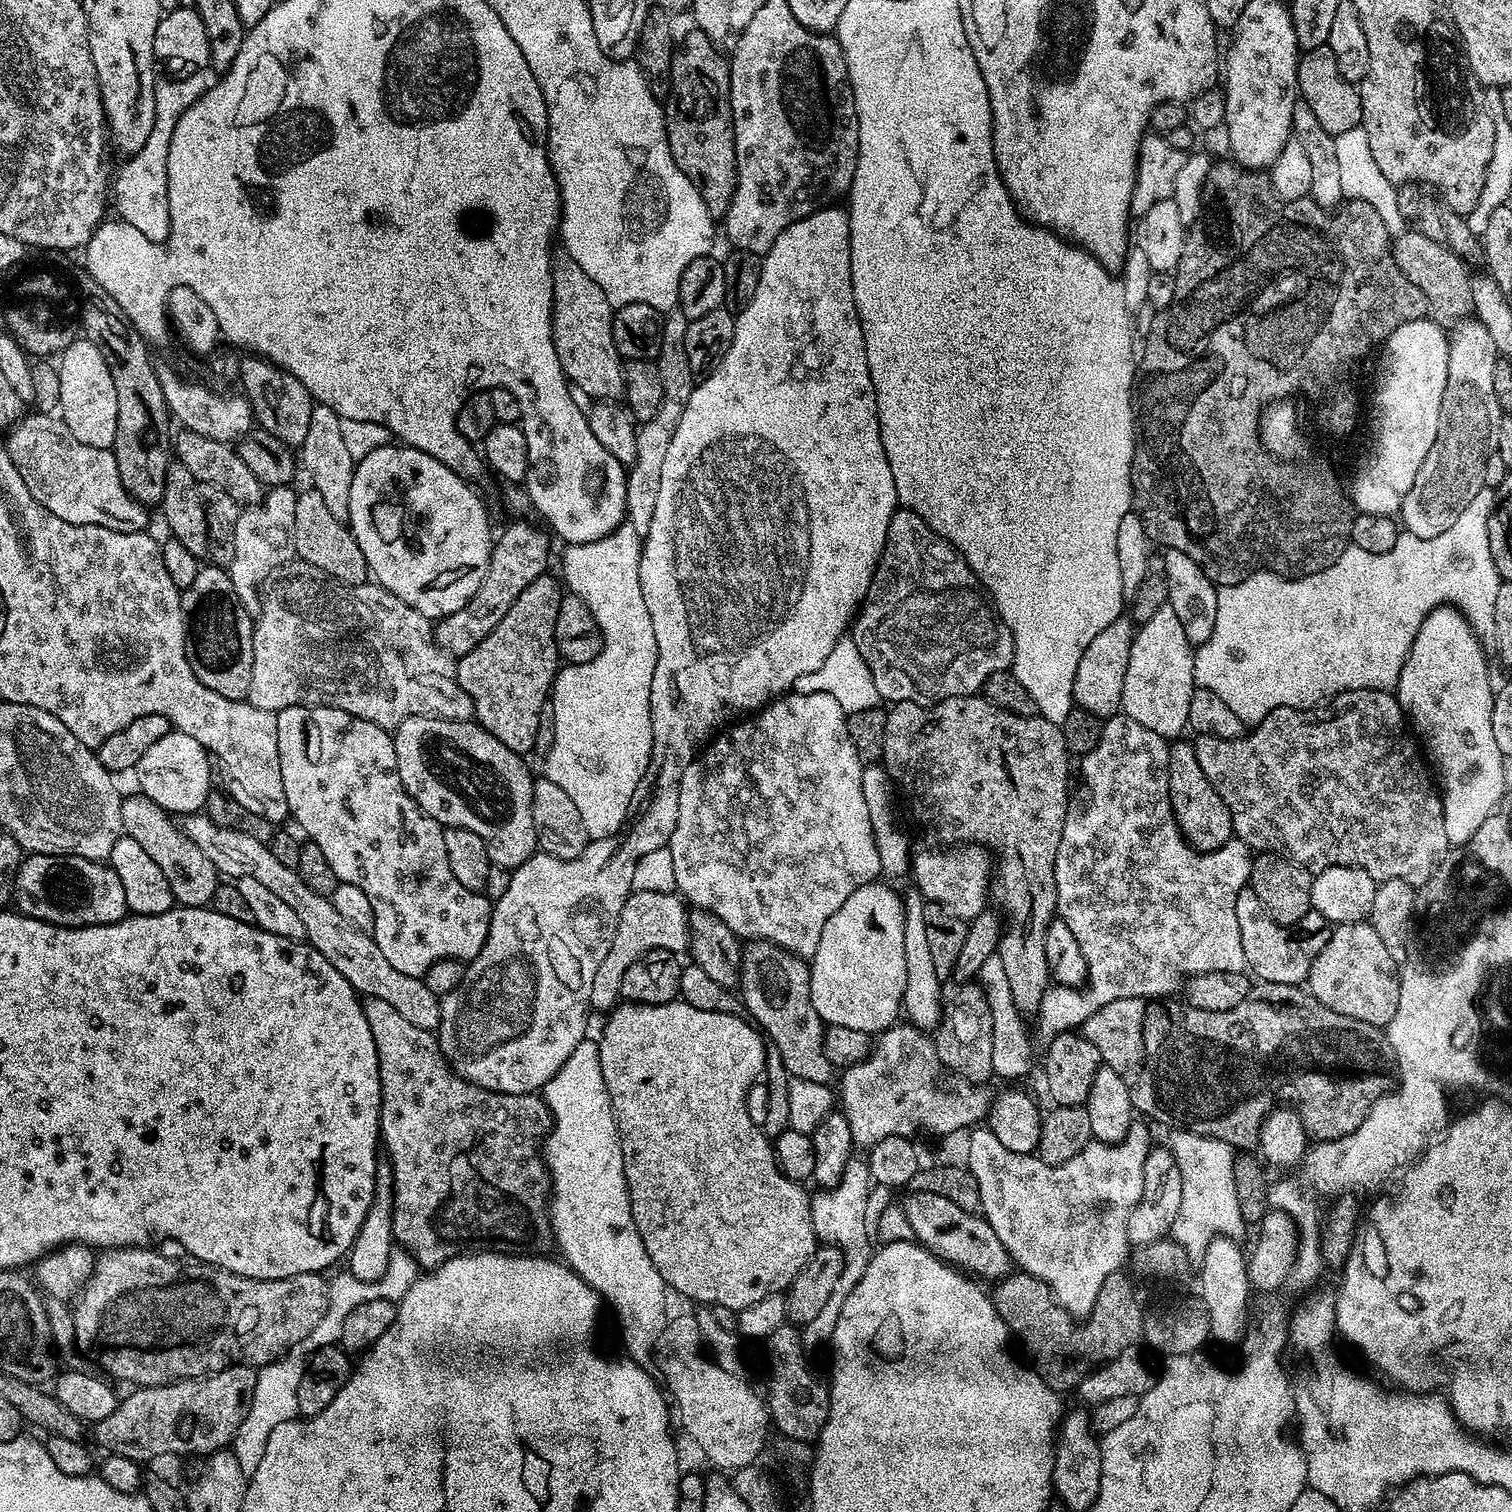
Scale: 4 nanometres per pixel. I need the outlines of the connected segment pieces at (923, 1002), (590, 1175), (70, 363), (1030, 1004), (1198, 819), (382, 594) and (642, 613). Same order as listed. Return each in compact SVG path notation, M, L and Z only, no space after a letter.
M915 886L902 894L904 914L904 955L906 959L906 986L903 992L901 1011L903 1019L921 1031L933 1031L939 1027L943 1016L944 993L942 994L942 978L931 959L930 946L927 945L925 922L925 899Z
M585 1038L578 1042L578 1050L566 1058L562 1070L554 1074L550 1082L542 1089L544 1100L552 1112L552 1130L542 1148L552 1182L550 1193L550 1211L552 1213L552 1234L555 1247L560 1247L559 1255L568 1267L574 1269L602 1297L603 1303L616 1311L616 1320L620 1323L620 1336L624 1339L627 1359L641 1366L651 1365L654 1360L658 1334L670 1319L668 1296L670 1289L662 1274L650 1262L646 1246L634 1226L634 1214L630 1210L630 1194L624 1177L624 1159L620 1145L620 1131L616 1125L616 1115L602 1078L600 1046L595 1039Z
M79 337L61 353L59 370L59 415L78 442L98 449L111 448L117 434L117 404L113 376L104 353L92 340Z
M982 694L951 696L930 705L901 700L893 703L887 714L882 767L899 795L901 792L908 799L913 818L926 831L936 832L937 838L944 843L941 845L971 842L976 846L987 846L994 853L998 867L990 881L990 896L1004 907L1003 915L1006 917L998 949L1002 970L1006 973L1006 982L1010 982L1010 998L1014 998L1016 1009L1021 1014L1039 1013L1040 999L1050 986L1046 966L1046 930L1057 915L1054 866L1070 811L1070 753L1063 740L1061 725L1039 714L1010 714L994 706Z
M1176 742L1168 750L1168 797L1180 832L1192 847L1200 852L1213 852L1233 839L1232 819L1226 802L1198 766L1195 743Z
M299 558L291 560L289 564L284 565L279 572L267 581L266 587L263 589L260 611L254 620L252 641L254 642L254 666L250 674L250 690L248 691L247 701L254 707L258 707L259 710L278 713L295 704L337 708L338 710L346 710L346 714L354 714L354 718L374 722L380 728L389 730L394 730L399 724L406 722L406 718L414 718L415 716L429 716L439 720L473 719L474 713L470 694L466 694L466 690L460 688L460 683L456 677L457 657L447 652L445 648L439 648L436 645L433 621L422 614L418 614L418 610L406 606L406 602L402 602L394 594L390 594L375 582L350 586L338 582L330 574L318 570L318 566L310 566L310 562Z
M621 526L612 535L601 540L585 544L572 542L565 548L568 549L564 552L563 583L571 595L582 598L582 602L586 602L586 606L590 606L590 614L594 614L594 622L598 622L600 632L604 636L604 648L598 654L598 658L585 664L568 664L561 667L560 671L556 673L556 680L552 684L550 693L550 703L554 706L554 746L550 746L550 750L546 753L545 760L548 761L544 764L543 775L550 782L562 786L562 790L566 790L566 794L570 794L574 806L578 806L578 814L582 814L582 826L586 826L589 837L592 840L608 840L612 838L612 835L615 837L625 827L630 816L630 802L634 798L634 790L638 790L638 782L642 782L642 774L646 774L646 766L652 757L650 682L654 682L654 666L658 662L658 642L654 642L654 622L650 622L650 610L646 610L646 598L642 598L642 586L640 585L642 537L632 527Z

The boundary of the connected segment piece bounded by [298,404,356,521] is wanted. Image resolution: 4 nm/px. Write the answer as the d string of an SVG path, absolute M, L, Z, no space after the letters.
M316 404L310 414L310 430L306 430L306 442L300 444L298 449L299 459L302 461L302 468L308 471L311 487L322 494L326 507L334 518L347 521L350 510L350 482L354 478L356 461L346 451L340 429L341 418L330 410L330 406Z

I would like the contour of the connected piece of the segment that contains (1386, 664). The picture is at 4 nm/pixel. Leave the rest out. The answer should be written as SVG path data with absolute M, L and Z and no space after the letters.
M1483 488L1470 498L1470 506L1458 514L1458 522L1450 526L1442 534L1434 538L1418 538L1401 534L1398 542L1394 542L1394 550L1386 554L1371 554L1367 550L1362 550L1350 544L1346 551L1338 558L1328 570L1322 574L1312 576L1312 579L1304 580L1304 583L1286 584L1280 580L1273 579L1272 576L1256 576L1256 579L1248 580L1239 588L1230 588L1223 594L1218 593L1220 603L1220 616L1214 618L1214 634L1204 644L1199 645L1194 652L1194 678L1197 685L1206 690L1214 690L1234 714L1246 726L1255 726L1264 721L1266 714L1270 714L1279 708L1314 708L1321 702L1327 702L1340 692L1350 690L1378 690L1379 692L1392 692L1396 687L1398 678L1402 674L1402 666L1410 654L1410 646L1422 626L1422 622L1430 613L1436 611L1441 606L1451 606L1457 612L1461 612L1468 619L1469 626L1475 630L1477 636L1481 638L1495 637L1494 630L1494 601L1498 599L1498 590L1502 583L1498 570L1494 566L1494 558L1490 554L1490 538L1488 537L1488 516L1492 513L1492 507L1496 504L1496 494L1493 489Z

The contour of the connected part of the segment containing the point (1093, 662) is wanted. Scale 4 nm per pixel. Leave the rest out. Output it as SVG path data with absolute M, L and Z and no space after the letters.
M1120 615L1105 630L1096 634L1084 647L1074 674L1072 690L1073 703L1095 716L1105 720L1121 709L1122 685L1126 678L1126 667L1130 658L1130 646L1134 635L1134 624L1127 615Z

